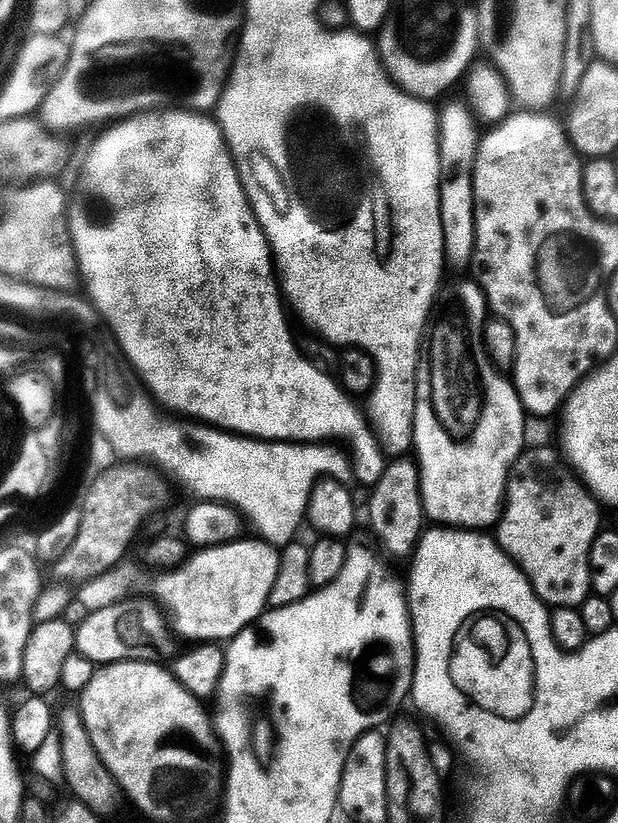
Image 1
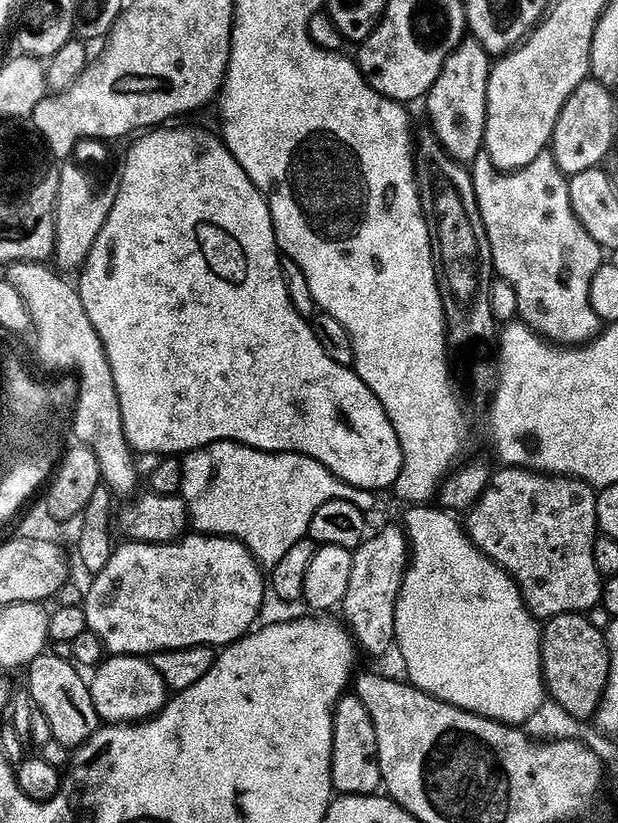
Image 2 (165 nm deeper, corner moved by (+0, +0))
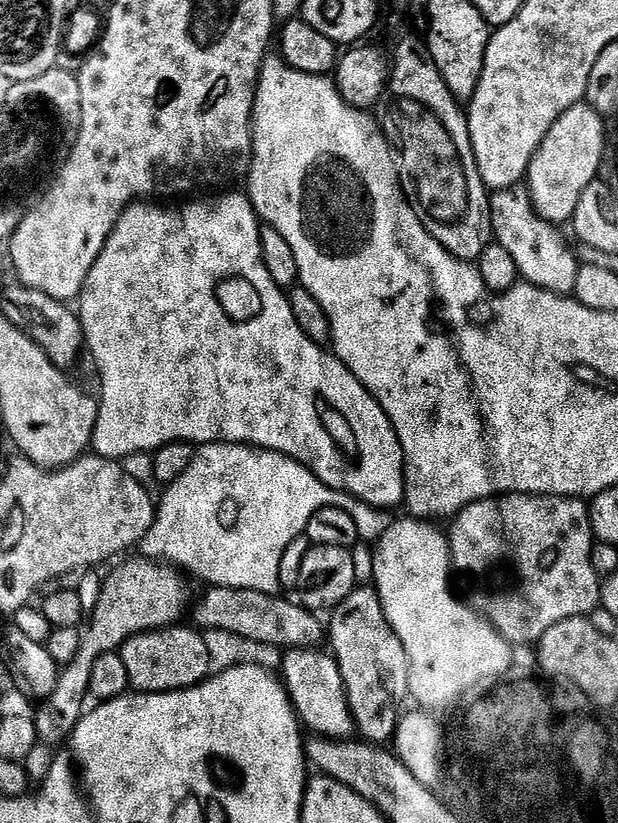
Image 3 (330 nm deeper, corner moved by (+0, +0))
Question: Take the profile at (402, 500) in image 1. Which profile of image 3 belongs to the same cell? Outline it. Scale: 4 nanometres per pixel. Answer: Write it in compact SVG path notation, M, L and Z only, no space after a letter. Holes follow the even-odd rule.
M359 585L332 610L328 620L328 644L333 648L339 672L348 686L348 705L359 737L367 743L391 741L403 717L404 706L411 699L410 660L401 639L385 617L373 585Z

